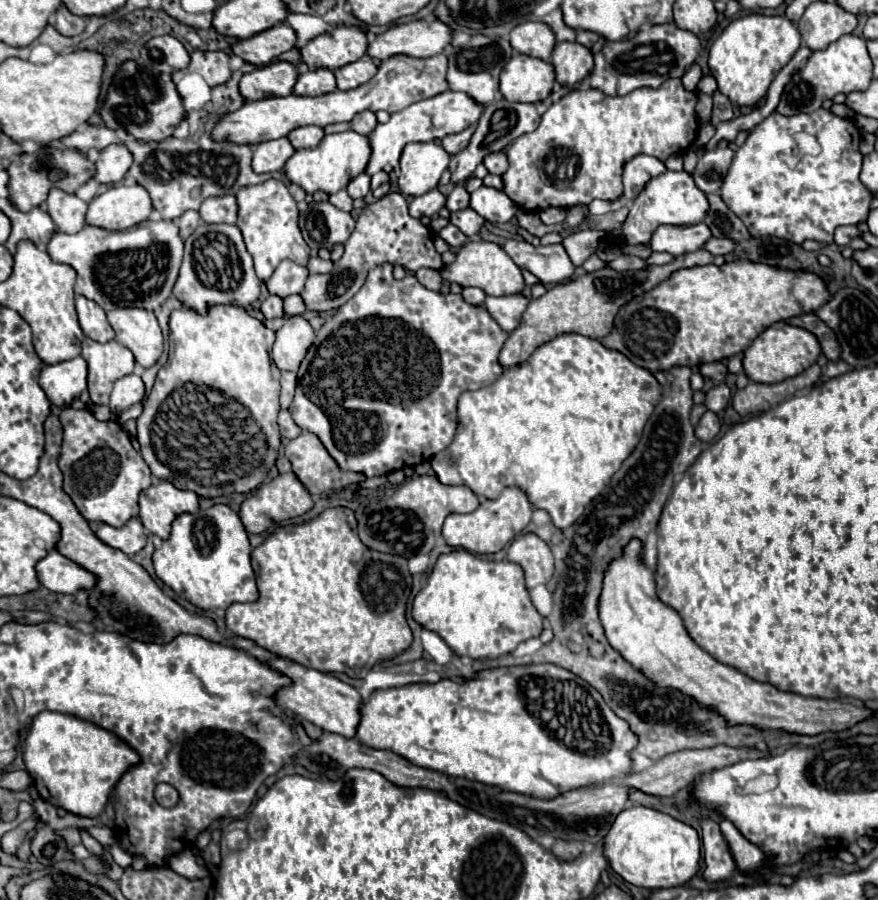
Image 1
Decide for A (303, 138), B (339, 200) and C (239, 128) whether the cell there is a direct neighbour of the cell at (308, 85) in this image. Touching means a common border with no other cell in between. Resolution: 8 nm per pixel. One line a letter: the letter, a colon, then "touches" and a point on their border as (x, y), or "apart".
A: apart
B: apart
C: touches (314, 95)

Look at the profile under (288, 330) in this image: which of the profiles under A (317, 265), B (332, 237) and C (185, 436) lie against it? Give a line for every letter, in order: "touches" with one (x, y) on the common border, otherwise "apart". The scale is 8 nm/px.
A: apart
B: apart
C: touches (270, 355)

